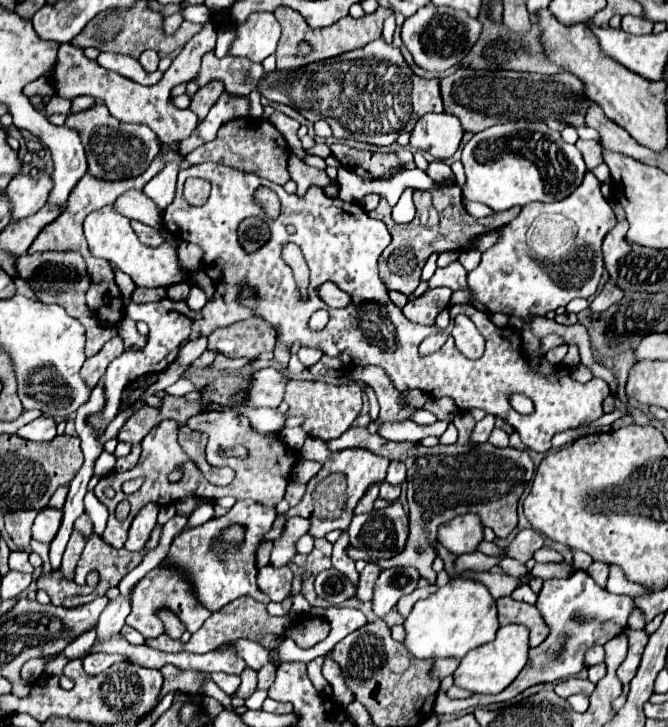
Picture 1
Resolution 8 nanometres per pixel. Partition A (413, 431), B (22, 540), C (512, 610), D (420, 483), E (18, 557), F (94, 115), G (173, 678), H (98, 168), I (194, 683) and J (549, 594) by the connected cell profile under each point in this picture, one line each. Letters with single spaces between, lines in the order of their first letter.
A
B
C
D
E
F H
G I
J

